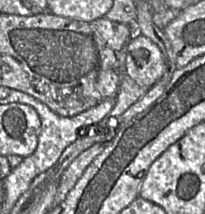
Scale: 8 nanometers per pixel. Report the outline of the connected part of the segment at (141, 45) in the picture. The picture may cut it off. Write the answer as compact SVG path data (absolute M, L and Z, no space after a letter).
M142 34L129 40L123 49L127 75L142 87L151 87L165 71L165 61L159 47Z

